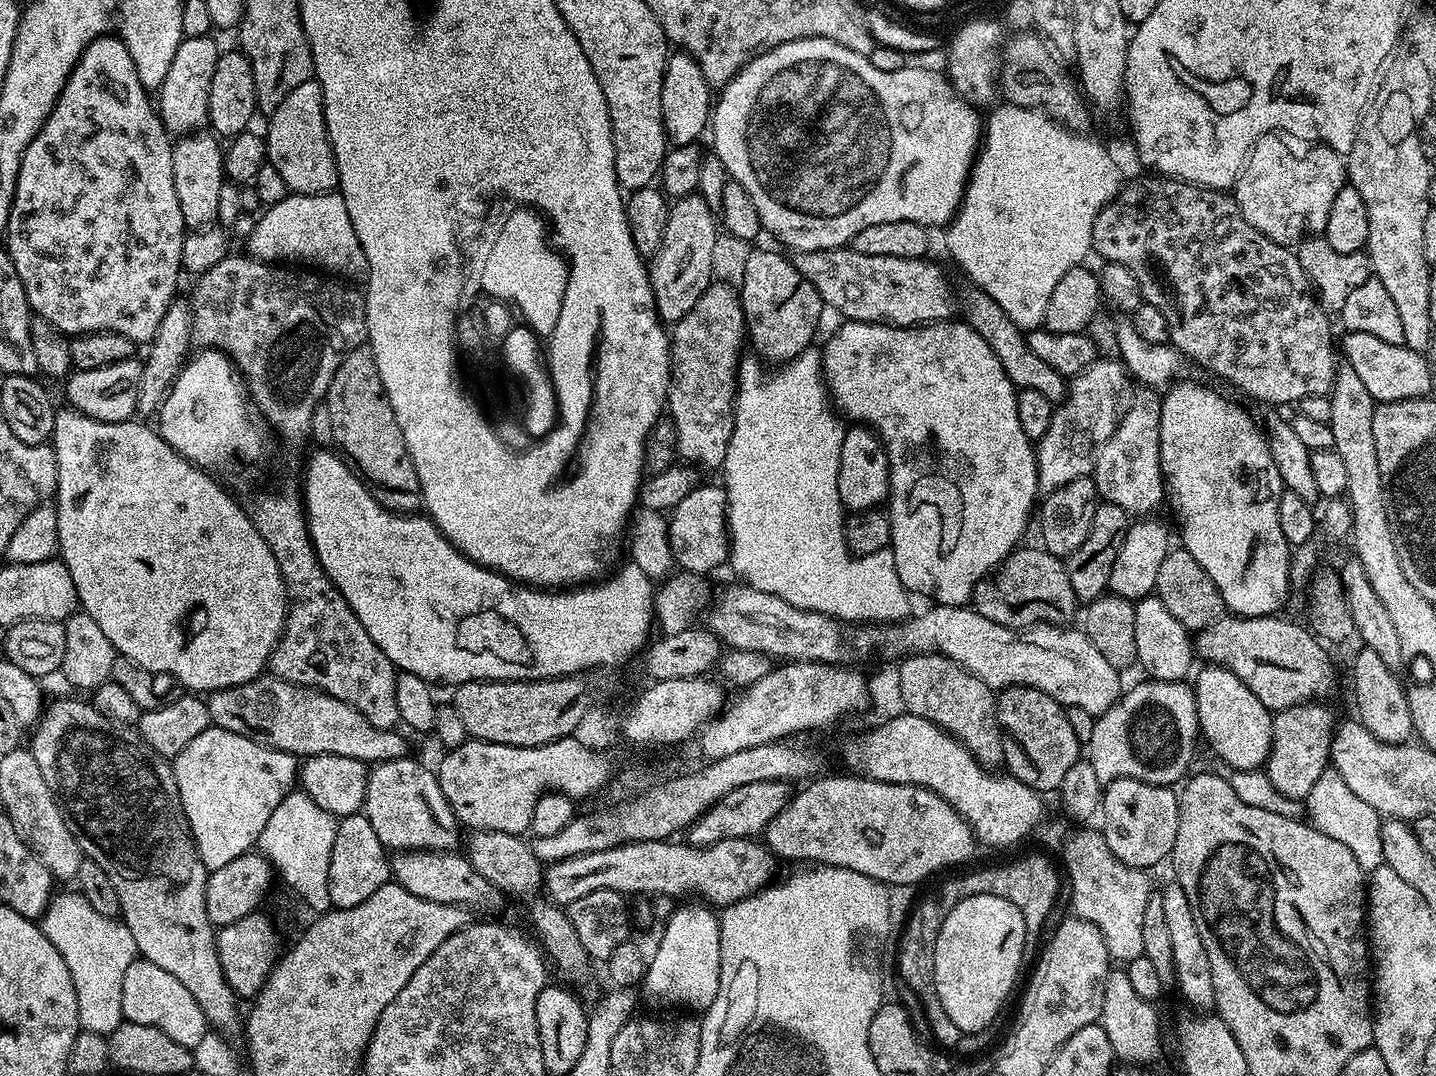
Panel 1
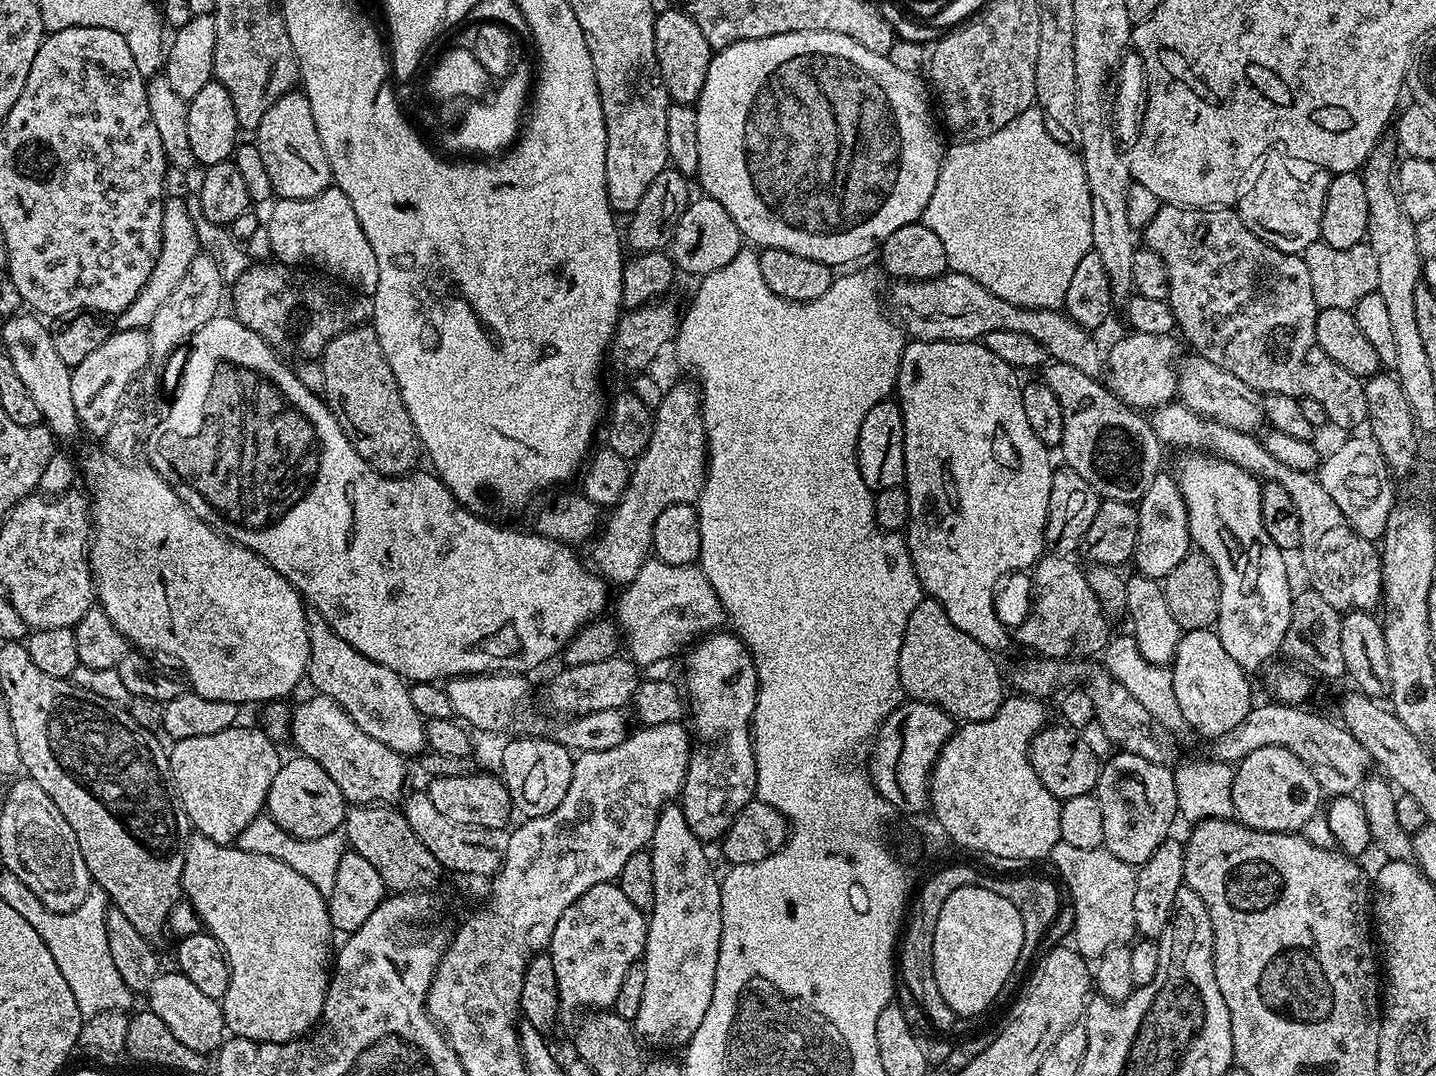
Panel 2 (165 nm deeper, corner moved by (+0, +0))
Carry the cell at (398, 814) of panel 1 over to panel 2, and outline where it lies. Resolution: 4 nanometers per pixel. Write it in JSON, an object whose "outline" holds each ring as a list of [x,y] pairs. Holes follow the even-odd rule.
{"outline":[[[312,694],[309,700],[302,701],[294,708],[290,740],[291,743],[296,743],[295,751],[299,755],[309,756],[311,760],[318,762],[322,770],[326,770],[326,774],[330,774],[330,778],[338,782],[338,790],[342,790],[349,805],[388,806],[405,795],[405,757],[390,750],[390,746],[370,738],[370,734],[366,734],[354,724],[350,714],[346,714],[346,710],[342,710],[338,702],[334,702],[328,696]]]}

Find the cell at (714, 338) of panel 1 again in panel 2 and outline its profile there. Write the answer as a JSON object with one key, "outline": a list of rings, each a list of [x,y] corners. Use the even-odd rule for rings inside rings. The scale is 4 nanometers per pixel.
{"outline":[[[676,384],[664,392],[661,404],[654,410],[650,446],[631,465],[624,497],[609,511],[612,512],[609,516],[607,513],[598,535],[591,541],[591,567],[613,585],[627,586],[632,583],[646,557],[652,552],[654,522],[658,514],[666,510],[666,506],[695,505],[700,499],[700,491],[704,489],[704,480],[708,477],[708,435],[704,429],[704,417],[700,415],[700,392],[693,385],[692,388],[688,384]]]}

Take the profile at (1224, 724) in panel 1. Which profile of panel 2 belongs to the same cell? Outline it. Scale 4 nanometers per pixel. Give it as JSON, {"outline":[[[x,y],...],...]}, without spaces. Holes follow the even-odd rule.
{"outline":[[[1199,628],[1193,632],[1184,632],[1170,669],[1175,697],[1178,698],[1187,727],[1192,732],[1201,732],[1209,738],[1225,736],[1238,727],[1254,707],[1252,688],[1248,685],[1249,673],[1242,671],[1238,662],[1226,654],[1215,631]]]}

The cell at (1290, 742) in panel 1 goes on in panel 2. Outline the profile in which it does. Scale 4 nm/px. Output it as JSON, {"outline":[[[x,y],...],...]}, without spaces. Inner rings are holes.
{"outline":[[[1262,746],[1235,765],[1233,774],[1233,810],[1241,824],[1263,832],[1299,833],[1321,811],[1322,789],[1318,778],[1290,750],[1282,746]]]}

